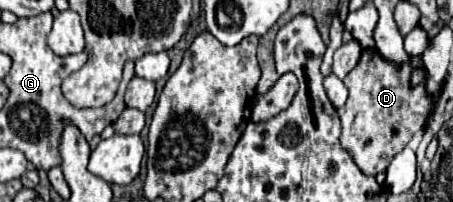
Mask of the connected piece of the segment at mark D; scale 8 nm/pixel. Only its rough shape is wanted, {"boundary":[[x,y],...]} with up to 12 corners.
{"boundary":[[362,50],[340,144],[376,176],[428,124],[428,72]]}

